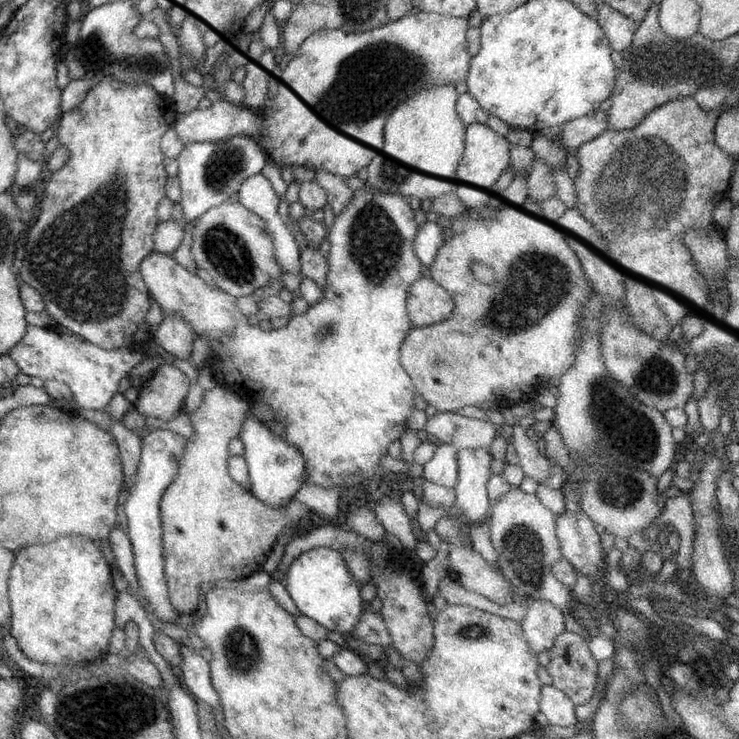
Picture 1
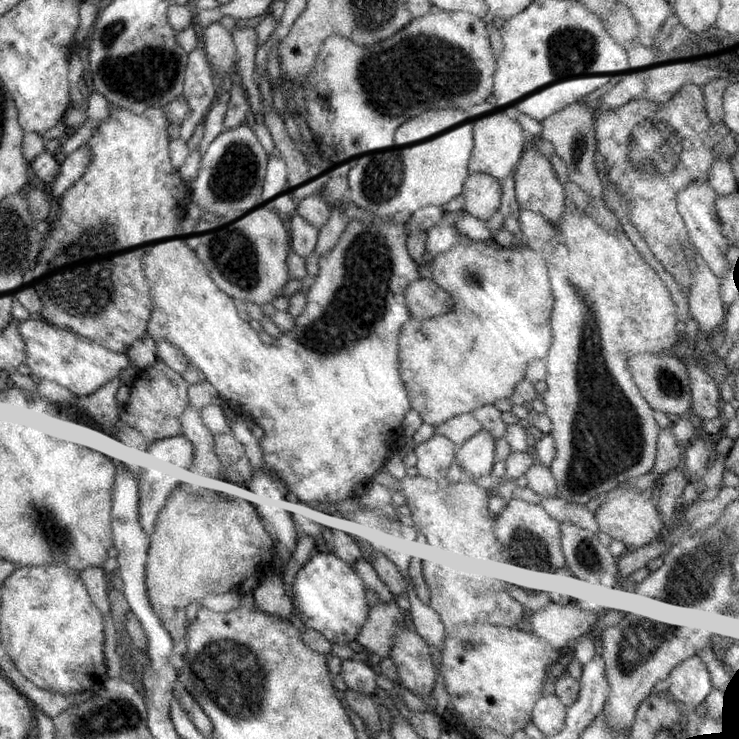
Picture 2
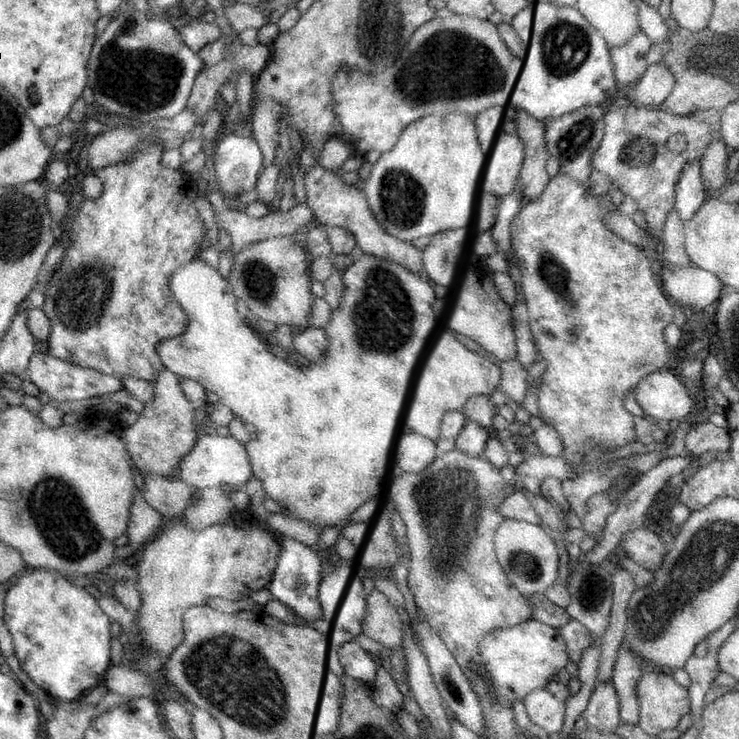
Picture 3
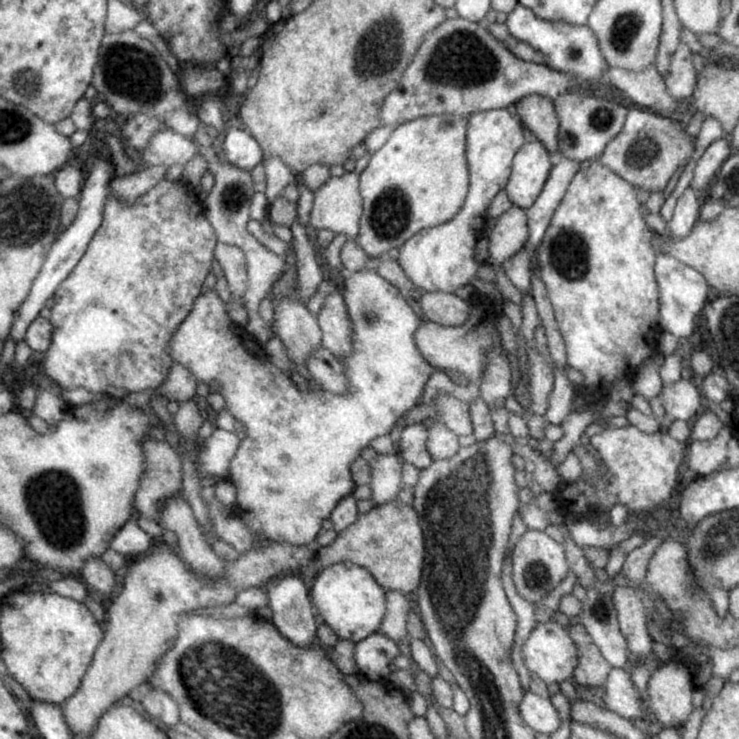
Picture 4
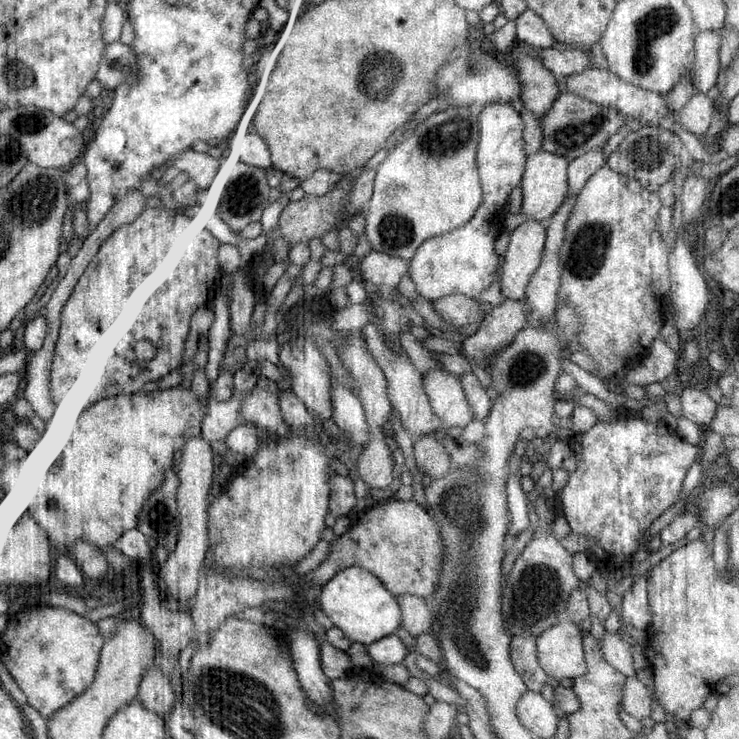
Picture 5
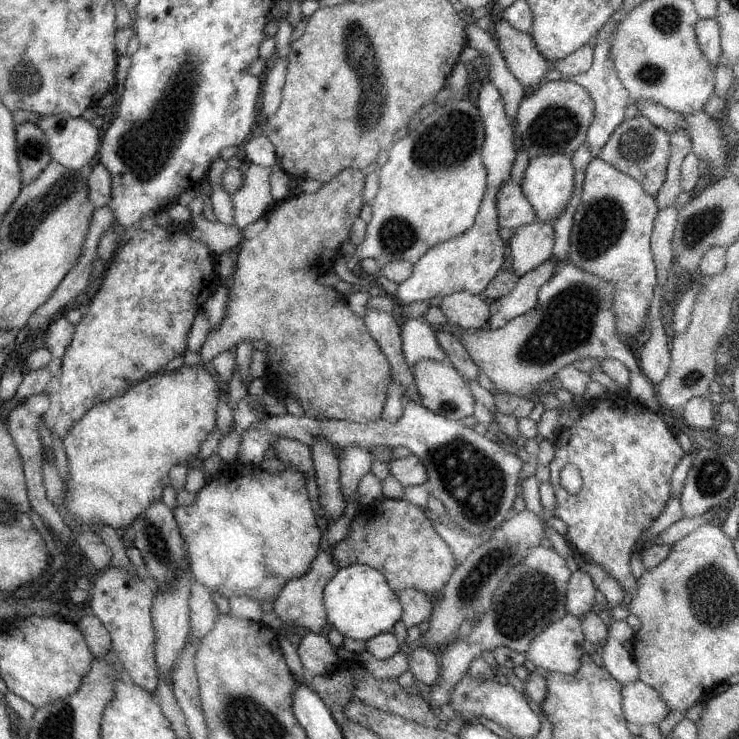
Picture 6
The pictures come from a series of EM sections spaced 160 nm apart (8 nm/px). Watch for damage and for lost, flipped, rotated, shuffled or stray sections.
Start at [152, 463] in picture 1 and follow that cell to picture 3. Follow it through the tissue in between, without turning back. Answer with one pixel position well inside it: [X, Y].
[219, 461]

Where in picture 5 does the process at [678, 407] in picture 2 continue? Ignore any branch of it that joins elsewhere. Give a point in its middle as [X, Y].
[695, 406]

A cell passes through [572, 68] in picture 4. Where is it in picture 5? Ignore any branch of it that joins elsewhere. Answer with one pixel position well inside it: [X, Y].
[530, 28]

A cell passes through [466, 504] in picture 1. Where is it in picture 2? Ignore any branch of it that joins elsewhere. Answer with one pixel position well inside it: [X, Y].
[475, 456]

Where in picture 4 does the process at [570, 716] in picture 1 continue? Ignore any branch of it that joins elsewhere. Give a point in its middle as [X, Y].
[537, 713]

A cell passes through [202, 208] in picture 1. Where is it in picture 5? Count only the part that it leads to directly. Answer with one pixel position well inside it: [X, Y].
[252, 149]

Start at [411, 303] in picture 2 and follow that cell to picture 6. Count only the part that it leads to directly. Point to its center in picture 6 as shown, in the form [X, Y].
[465, 311]

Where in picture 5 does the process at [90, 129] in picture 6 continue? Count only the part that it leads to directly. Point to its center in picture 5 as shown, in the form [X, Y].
[49, 141]

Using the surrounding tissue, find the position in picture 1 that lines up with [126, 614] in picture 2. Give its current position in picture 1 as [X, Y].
[131, 604]

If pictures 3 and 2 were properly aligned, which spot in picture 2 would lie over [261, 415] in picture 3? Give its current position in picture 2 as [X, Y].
[250, 407]

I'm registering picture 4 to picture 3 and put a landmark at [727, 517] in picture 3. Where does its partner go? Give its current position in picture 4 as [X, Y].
[731, 518]

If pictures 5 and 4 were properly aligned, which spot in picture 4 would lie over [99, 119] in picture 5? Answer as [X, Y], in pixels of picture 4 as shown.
[105, 122]

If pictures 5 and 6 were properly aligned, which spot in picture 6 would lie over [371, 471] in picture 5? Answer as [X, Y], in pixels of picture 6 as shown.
[369, 470]

